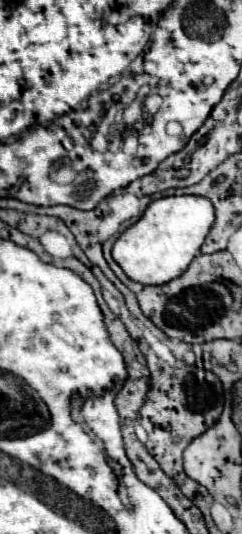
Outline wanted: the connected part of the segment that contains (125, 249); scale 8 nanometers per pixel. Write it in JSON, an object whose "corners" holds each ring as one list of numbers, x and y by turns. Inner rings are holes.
{"corners":[[181,195,155,199,141,219,121,233,113,245,113,259,125,275,141,285,163,285,179,277,199,253,215,219,213,203,205,197]]}

